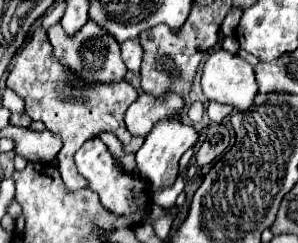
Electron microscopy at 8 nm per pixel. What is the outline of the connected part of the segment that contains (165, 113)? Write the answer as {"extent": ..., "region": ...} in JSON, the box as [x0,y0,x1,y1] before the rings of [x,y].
{"extent":[126,94,184,138],"region":[[[140,94],[138,100],[132,102],[126,112],[126,126],[132,136],[146,138],[158,122],[172,120],[174,116],[180,118],[182,108],[184,100],[180,96],[154,98],[148,94]]]}

